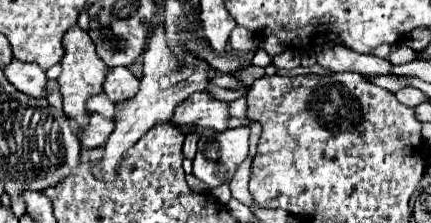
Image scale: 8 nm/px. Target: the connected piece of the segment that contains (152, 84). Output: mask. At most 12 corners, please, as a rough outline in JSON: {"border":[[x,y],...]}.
{"border":[[162,23],[144,51],[140,91],[116,103],[94,175],[114,181],[124,151],[210,85],[208,61],[174,57]]}

